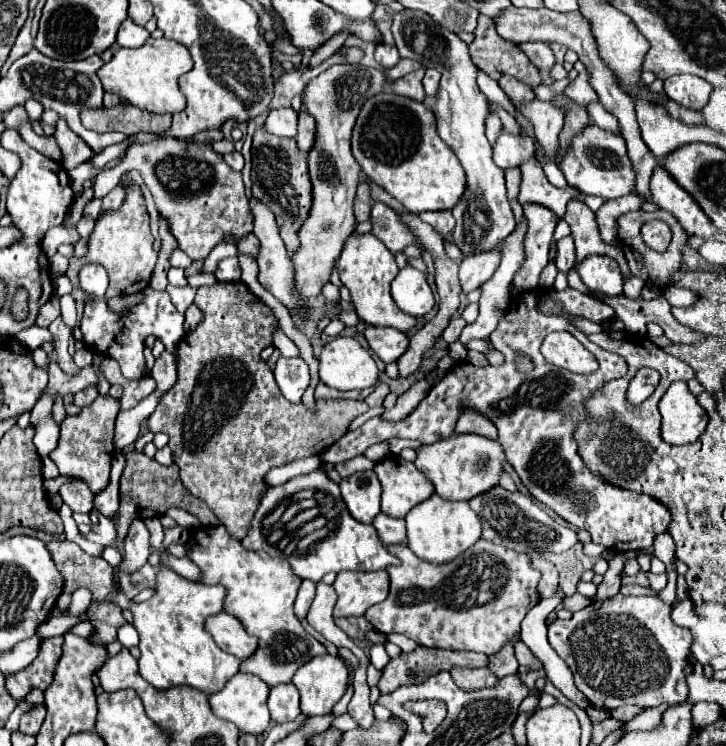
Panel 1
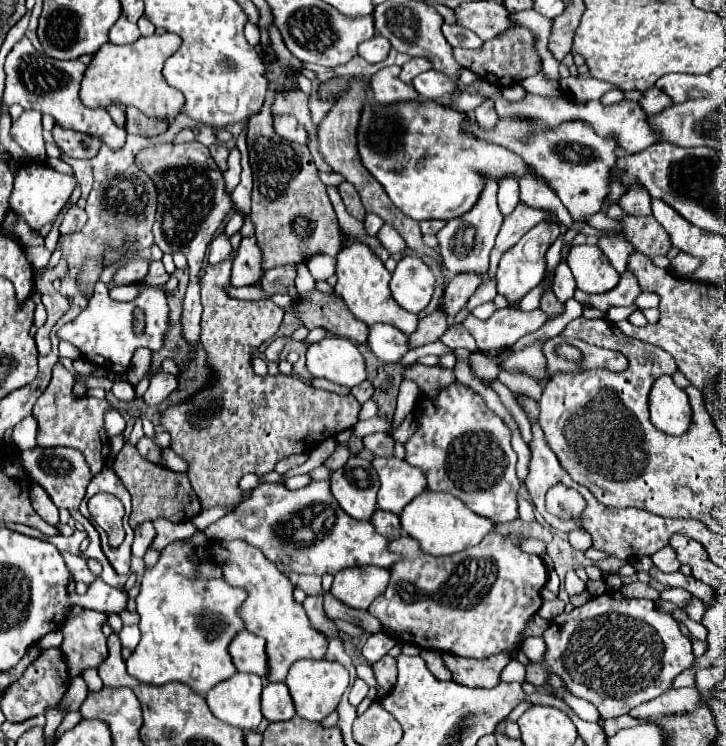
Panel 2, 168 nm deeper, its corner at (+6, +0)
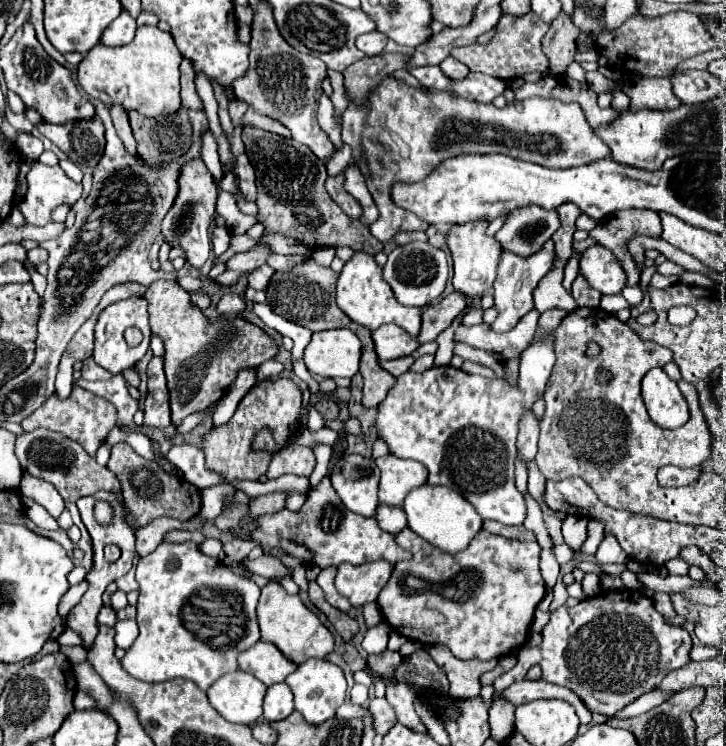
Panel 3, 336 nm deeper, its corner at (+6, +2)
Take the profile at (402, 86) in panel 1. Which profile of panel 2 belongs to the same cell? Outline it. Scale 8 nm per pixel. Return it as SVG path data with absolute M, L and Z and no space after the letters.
M411 58L407 64L403 64L403 70L401 70L399 78L401 78L405 84L411 84L411 80L413 80L417 74L427 72L427 70L431 70L429 62L425 62L423 58Z

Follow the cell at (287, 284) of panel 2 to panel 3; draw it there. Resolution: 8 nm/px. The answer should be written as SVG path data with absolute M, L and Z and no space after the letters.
M263 264L263 266L259 266L257 270L253 270L251 274L249 274L249 286L251 288L255 288L255 290L265 290L267 288L267 284L269 284L269 278L273 276L273 268L271 266L267 266L267 264Z

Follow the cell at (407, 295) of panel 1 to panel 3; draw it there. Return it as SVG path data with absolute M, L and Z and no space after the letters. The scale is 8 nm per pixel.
M417 240L393 248L383 266L383 278L391 286L397 302L403 306L425 308L433 304L443 294L447 276L449 276L447 254L441 248L431 246L429 242L417 242Z

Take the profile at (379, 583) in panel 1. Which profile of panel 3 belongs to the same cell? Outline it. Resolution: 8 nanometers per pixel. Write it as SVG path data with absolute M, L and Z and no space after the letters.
M387 560L367 562L361 566L339 564L339 572L335 578L335 586L339 594L343 594L351 606L363 606L367 602L375 602L381 588L391 578L393 566Z

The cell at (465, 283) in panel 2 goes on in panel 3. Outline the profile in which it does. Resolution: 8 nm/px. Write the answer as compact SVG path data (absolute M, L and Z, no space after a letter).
M451 292L449 296L439 300L437 306L425 308L417 342L419 344L433 342L445 328L451 326L451 322L463 312L465 306L467 306L465 300L461 300L461 296L457 296L457 292Z

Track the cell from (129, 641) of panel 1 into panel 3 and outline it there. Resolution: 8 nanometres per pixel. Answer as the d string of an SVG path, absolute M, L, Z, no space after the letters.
M119 620L115 624L115 644L123 650L127 650L135 638L139 636L139 628L137 628L137 622L135 620Z

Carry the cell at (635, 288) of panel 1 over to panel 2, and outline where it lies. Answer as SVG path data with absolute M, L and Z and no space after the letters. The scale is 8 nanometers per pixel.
M607 230L607 236L599 236L597 246L609 258L609 262L613 264L613 268L619 274L623 274L625 268L627 268L627 258L633 252L633 246L629 246L629 242L621 236L621 232Z

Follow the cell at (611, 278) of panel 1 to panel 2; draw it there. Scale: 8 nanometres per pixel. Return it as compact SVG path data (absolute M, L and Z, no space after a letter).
M591 244L571 246L567 264L575 276L577 288L589 294L601 294L609 292L617 286L619 274L611 266L609 258Z

